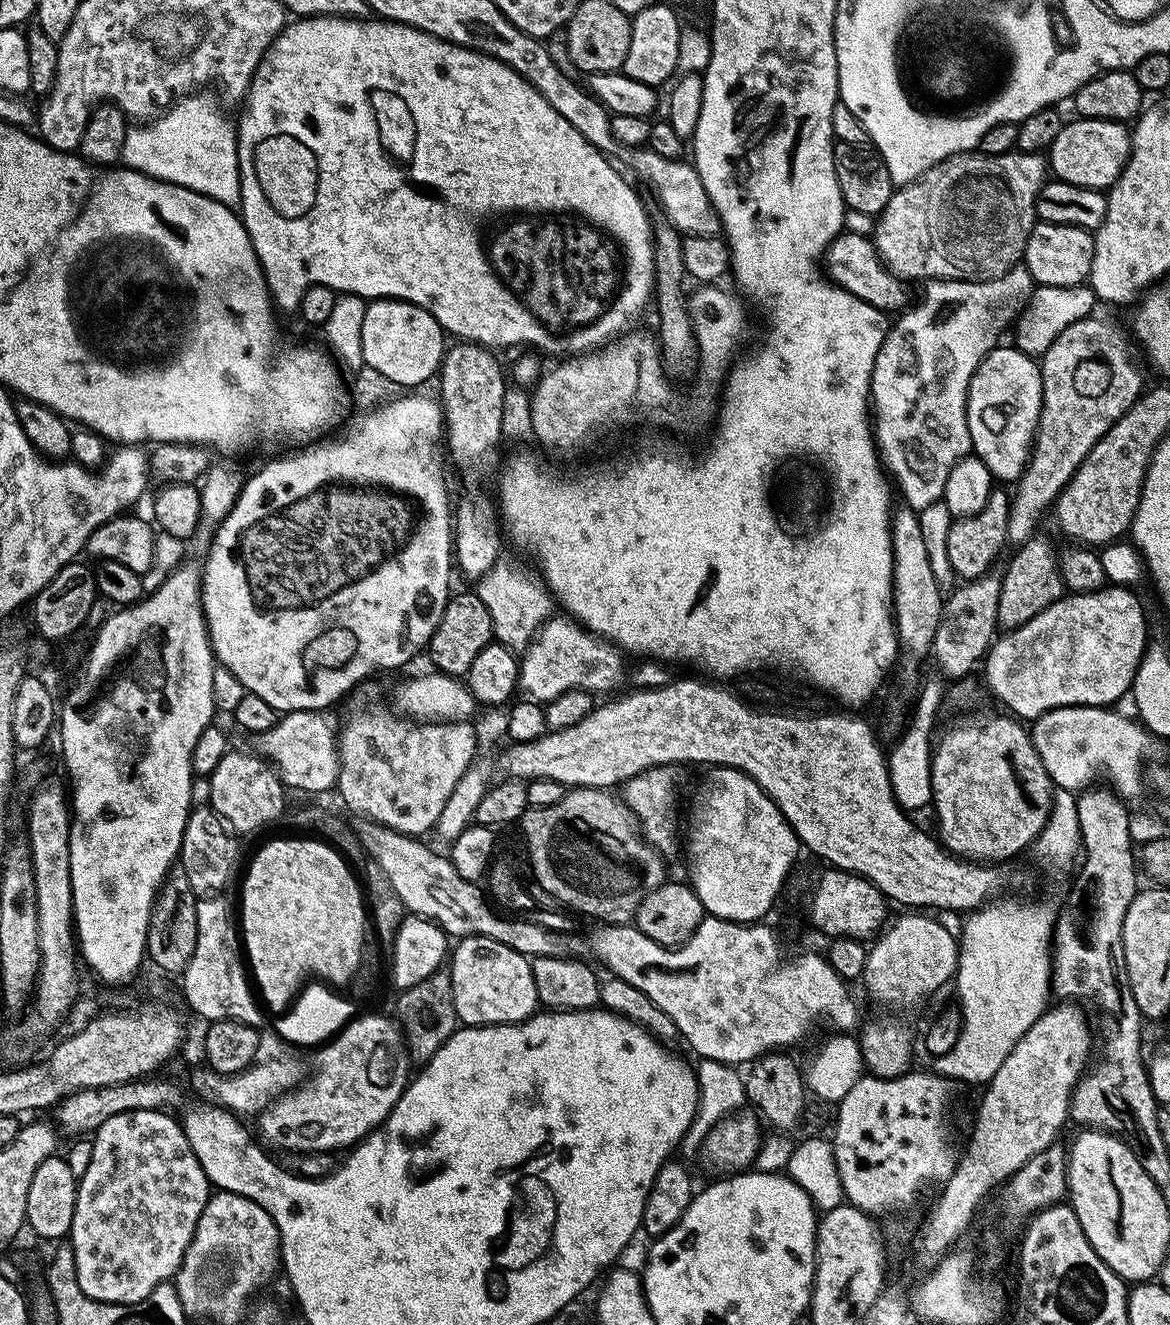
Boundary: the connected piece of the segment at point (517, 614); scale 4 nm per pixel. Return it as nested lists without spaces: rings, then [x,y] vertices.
[[[498,562],[491,572],[475,581],[474,591],[478,598],[482,598],[486,610],[490,610],[493,637],[520,654],[532,643],[545,620],[553,615],[554,597],[531,571],[528,573],[516,564],[504,563]]]

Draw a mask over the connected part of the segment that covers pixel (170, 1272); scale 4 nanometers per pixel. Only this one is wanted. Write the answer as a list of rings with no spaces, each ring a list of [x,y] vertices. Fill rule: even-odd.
[[[143,1108],[133,1112],[114,1114],[102,1122],[102,1126],[96,1129],[92,1140],[93,1154],[90,1156],[90,1164],[86,1172],[78,1177],[76,1185],[76,1201],[74,1202],[74,1222],[70,1233],[70,1243],[74,1250],[73,1273],[79,1288],[92,1300],[106,1301],[109,1304],[136,1304],[152,1295],[152,1291],[160,1283],[167,1283],[176,1275],[184,1261],[186,1250],[194,1238],[194,1230],[198,1226],[198,1218],[202,1218],[202,1210],[208,1204],[210,1185],[194,1150],[190,1150],[190,1142],[184,1133],[184,1125],[164,1110],[155,1108]]]

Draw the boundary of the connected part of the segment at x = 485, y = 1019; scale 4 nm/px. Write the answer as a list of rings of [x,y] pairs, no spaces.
[[[465,936],[451,949],[450,973],[453,982],[456,1019],[464,1026],[521,1024],[537,1011],[534,974],[529,957],[485,936]]]

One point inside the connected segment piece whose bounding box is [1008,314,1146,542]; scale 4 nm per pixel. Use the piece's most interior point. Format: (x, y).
(1090, 380)

